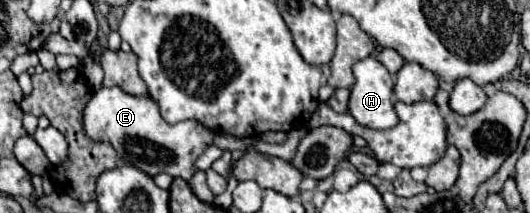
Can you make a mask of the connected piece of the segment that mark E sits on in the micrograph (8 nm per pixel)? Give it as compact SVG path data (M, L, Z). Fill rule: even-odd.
M99 88L83 112L83 128L91 140L111 142L117 154L149 176L169 174L189 180L197 168L195 160L213 144L215 132L197 120L169 124L161 118L157 102L149 96L131 96L121 88Z

